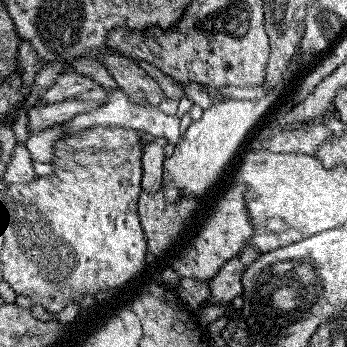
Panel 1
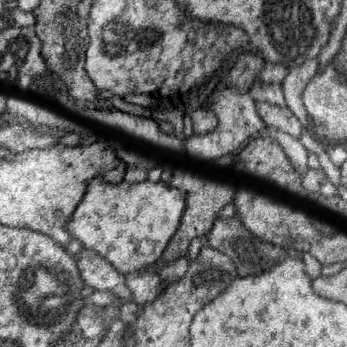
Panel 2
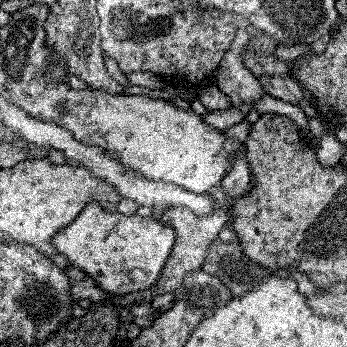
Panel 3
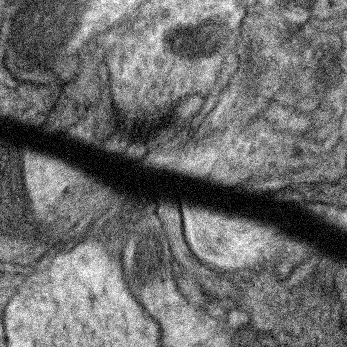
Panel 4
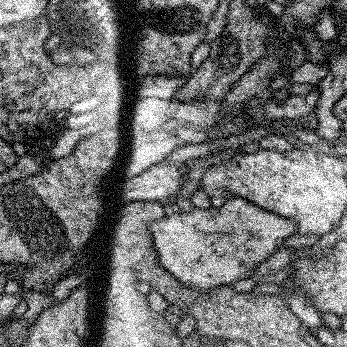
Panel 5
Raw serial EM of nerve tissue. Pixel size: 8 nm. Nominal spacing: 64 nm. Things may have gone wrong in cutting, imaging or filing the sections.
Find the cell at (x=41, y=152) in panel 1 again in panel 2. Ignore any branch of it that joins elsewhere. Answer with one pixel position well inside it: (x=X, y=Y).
(x=297, y=155)

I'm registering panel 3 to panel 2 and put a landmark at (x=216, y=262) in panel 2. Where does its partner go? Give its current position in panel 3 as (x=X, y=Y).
(x=207, y=287)

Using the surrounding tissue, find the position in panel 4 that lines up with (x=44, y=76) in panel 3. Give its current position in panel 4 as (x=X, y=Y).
(x=296, y=103)

